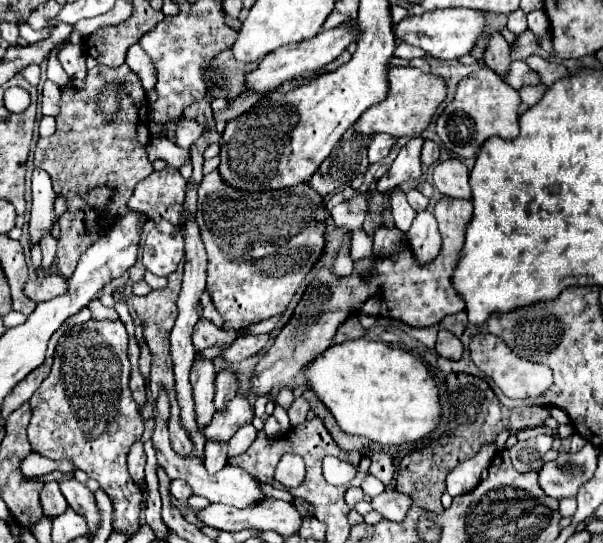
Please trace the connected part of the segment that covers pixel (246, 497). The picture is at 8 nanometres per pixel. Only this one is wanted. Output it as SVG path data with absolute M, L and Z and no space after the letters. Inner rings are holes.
M164 394L156 400L156 408L158 408L158 414L156 414L156 428L154 428L154 434L152 434L152 442L154 442L154 448L158 452L158 464L162 464L162 468L166 470L166 474L170 478L184 480L194 490L194 494L204 496L210 502L232 504L236 508L244 508L244 504L256 504L256 500L264 500L266 498L260 492L260 488L256 486L254 478L244 468L240 468L240 466L226 464L216 476L208 476L208 472L204 472L204 464L202 464L202 460L198 456L194 456L194 454L190 454L190 456L176 454L172 450L172 446L170 446L169 434L168 430L166 430L166 420L170 416L170 404L168 404L168 400L166 400Z

